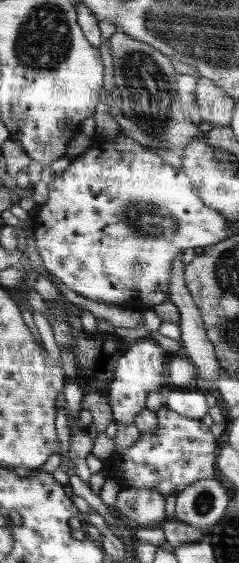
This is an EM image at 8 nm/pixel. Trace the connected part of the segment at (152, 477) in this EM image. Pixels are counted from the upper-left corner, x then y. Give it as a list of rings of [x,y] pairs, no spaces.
[[[165,406],[157,409],[157,427],[152,433],[140,433],[139,439],[127,450],[114,451],[103,460],[102,471],[109,471],[109,477],[120,485],[121,490],[132,487],[157,489],[165,500],[169,495],[177,497],[186,486],[199,479],[213,479],[217,461],[217,441],[211,431],[199,421],[179,415]]]

